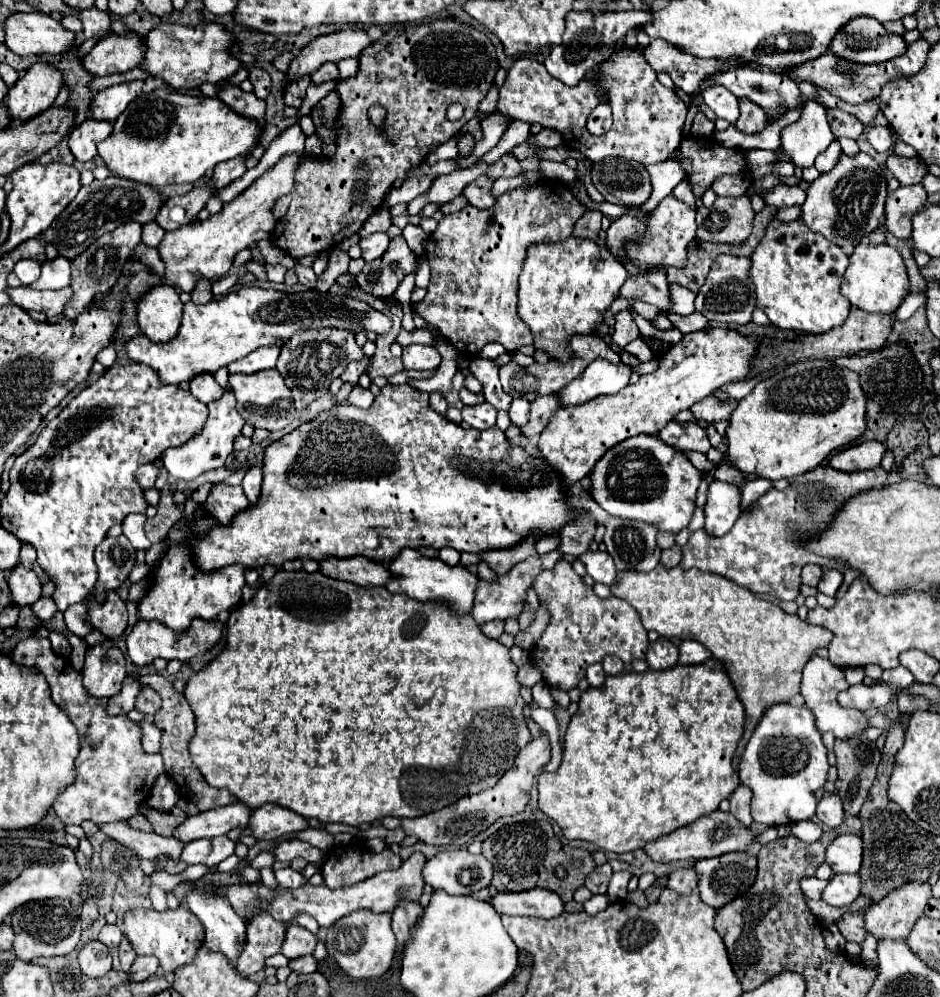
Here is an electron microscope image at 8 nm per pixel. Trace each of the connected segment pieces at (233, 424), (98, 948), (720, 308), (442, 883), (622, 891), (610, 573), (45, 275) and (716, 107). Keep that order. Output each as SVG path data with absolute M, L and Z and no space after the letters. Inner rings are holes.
M224 393L222 399L214 401L208 405L208 421L202 429L202 433L198 437L194 437L192 441L180 445L180 447L168 448L168 451L164 451L162 455L162 463L164 467L168 469L168 473L174 477L174 479L186 479L186 481L192 481L196 479L198 475L206 473L206 471L212 471L212 469L218 469L226 463L228 455L234 451L232 449L232 443L234 443L234 437L240 435L240 429L244 427L244 419L240 417L240 413L236 411L236 399L232 393Z
M90 941L78 953L78 963L80 963L80 969L86 977L98 979L98 977L104 977L110 971L112 957L110 957L110 951L104 943Z
M720 255L706 277L706 283L698 291L696 297L696 311L700 311L708 321L718 323L748 323L752 319L752 311L756 307L756 295L750 281L750 265L752 261L748 257L732 257L732 255Z
M454 849L454 851L442 851L426 861L426 867L422 869L424 881L436 891L442 889L450 895L468 895L472 891L478 891L482 887L488 887L494 875L492 863L484 859L484 855L472 855L468 849ZM462 869L478 869L480 879L476 879L470 885L462 885L460 871Z
M620 871L620 873L614 873L614 875L612 875L610 885L608 885L608 897L610 897L610 901L626 899L630 877L632 877L632 875L630 875L628 871Z
M586 551L584 555L580 555L580 561L586 565L588 575L596 583L604 583L604 585L616 583L616 567L606 551Z
M56 257L54 261L42 263L42 275L34 281L32 289L64 289L70 285L70 261L64 257Z
M712 85L712 87L706 87L700 95L704 103L716 113L716 117L726 119L728 123L736 123L740 109L738 109L738 99L736 95L732 95L732 91L720 85Z

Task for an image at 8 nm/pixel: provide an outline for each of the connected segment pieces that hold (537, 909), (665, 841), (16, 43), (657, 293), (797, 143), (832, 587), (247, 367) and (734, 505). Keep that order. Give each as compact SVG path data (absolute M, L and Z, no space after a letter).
M528 889L522 893L496 893L490 903L502 915L524 915L552 919L564 911L560 897L548 889Z
M714 811L710 815L700 817L698 821L684 825L680 829L676 829L670 835L660 837L658 841L652 841L644 847L646 855L656 861L656 863L668 863L668 861L680 861L680 859L706 859L706 857L718 857L730 851L746 851L746 847L756 841L756 833L752 833L752 829L742 827L742 823L738 823L736 819L732 819L730 813L724 811Z
M42 11L10 15L4 31L6 47L20 57L58 55L76 45L76 35Z
M650 271L648 275L642 275L636 281L626 279L626 283L620 289L620 297L628 297L630 301L640 299L656 305L660 311L666 311L670 307L670 299L668 299L668 281L664 271Z
M806 101L800 119L784 127L780 149L784 149L798 167L810 167L832 141L834 135L826 121L826 107L816 101Z
M828 569L828 571L822 575L820 583L818 583L818 591L824 593L824 595L834 597L836 591L838 591L838 587L840 587L840 583L842 583L842 577L844 577L844 575L842 575L840 569Z
M280 345L274 347L260 347L256 351L252 351L250 355L246 355L244 359L238 359L236 363L228 365L228 373L242 373L242 375L250 375L256 371L264 371L264 369L272 369L276 365L276 359L280 355Z
M712 481L704 505L704 517L704 529L708 535L726 535L740 517L740 489L730 483Z

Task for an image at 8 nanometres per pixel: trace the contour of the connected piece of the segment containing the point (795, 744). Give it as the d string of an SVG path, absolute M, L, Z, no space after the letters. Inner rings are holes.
M790 703L772 705L748 741L740 761L740 781L752 789L752 817L766 827L812 819L816 813L816 791L824 787L828 761L822 735L814 727L812 711Z

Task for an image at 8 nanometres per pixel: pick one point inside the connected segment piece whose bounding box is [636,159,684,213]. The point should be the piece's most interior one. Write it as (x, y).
(665, 176)

